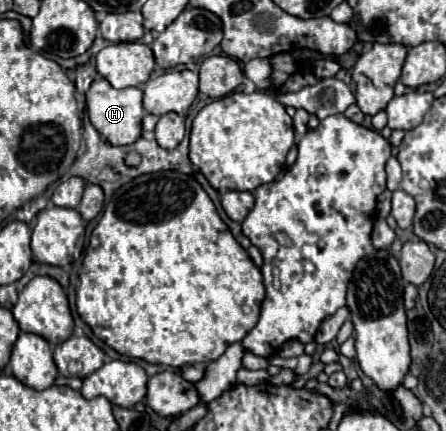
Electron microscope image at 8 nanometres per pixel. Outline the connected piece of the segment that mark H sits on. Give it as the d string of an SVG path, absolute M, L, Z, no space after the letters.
M105 78L93 80L91 88L87 90L87 114L95 130L113 146L127 146L141 138L141 120L147 114L143 104L143 90L141 88L113 88Z

